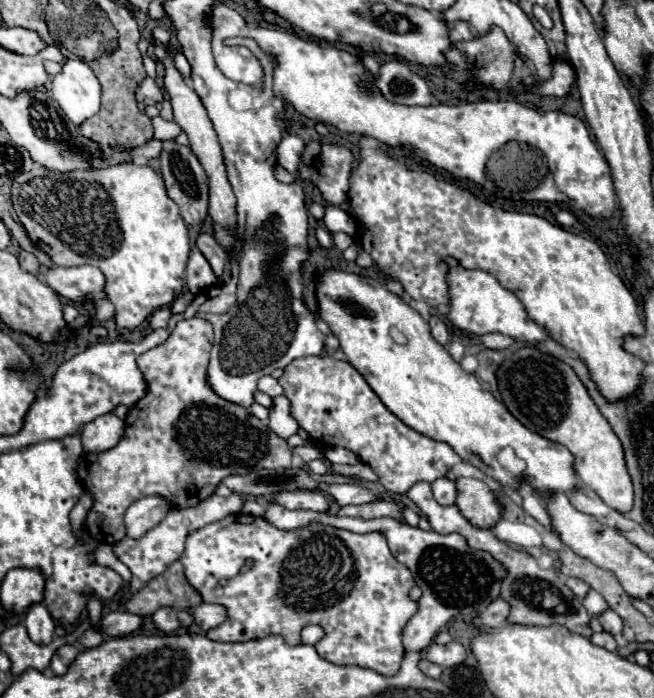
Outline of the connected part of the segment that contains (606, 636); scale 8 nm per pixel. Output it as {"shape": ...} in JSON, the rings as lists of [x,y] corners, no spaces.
{"shape":[[[606,631],[594,633],[590,641],[592,641],[594,645],[598,645],[598,647],[604,647],[604,649],[608,649],[608,651],[616,651],[616,647],[618,647],[616,639],[614,639],[610,633],[606,633]]]}

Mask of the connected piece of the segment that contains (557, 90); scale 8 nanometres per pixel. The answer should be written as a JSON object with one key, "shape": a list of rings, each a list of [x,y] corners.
{"shape":[[[556,61],[554,63],[554,75],[552,75],[552,79],[548,79],[548,81],[536,81],[532,85],[532,91],[538,97],[550,97],[550,95],[562,97],[562,95],[570,93],[572,83],[574,83],[574,71],[572,71],[572,67],[566,61]]]}

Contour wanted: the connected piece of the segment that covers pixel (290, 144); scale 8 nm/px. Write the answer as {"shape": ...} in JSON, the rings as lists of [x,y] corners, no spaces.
{"shape":[[[286,135],[280,145],[278,145],[278,163],[288,171],[288,173],[298,173],[298,163],[300,155],[304,151],[306,143],[298,135]]]}

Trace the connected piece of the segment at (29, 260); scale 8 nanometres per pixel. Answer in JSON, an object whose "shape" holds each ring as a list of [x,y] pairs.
{"shape":[[[20,251],[18,259],[20,259],[20,265],[24,267],[24,271],[28,271],[28,273],[32,273],[32,275],[38,277],[38,267],[40,267],[40,263],[38,263],[38,259],[36,259],[32,253]]]}

